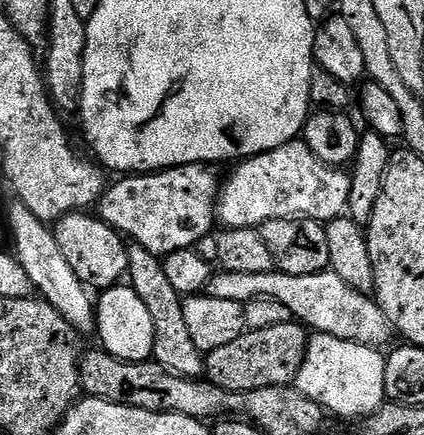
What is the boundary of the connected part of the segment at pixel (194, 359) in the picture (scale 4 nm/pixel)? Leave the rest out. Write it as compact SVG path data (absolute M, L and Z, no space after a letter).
M129 245L129 272L128 284L147 303L147 311L151 311L151 323L155 323L155 347L152 360L161 365L169 373L179 377L201 379L205 377L205 358L191 343L191 335L187 332L187 323L183 320L183 300L171 283L167 283L165 266L162 258L151 255L149 251L140 245Z

